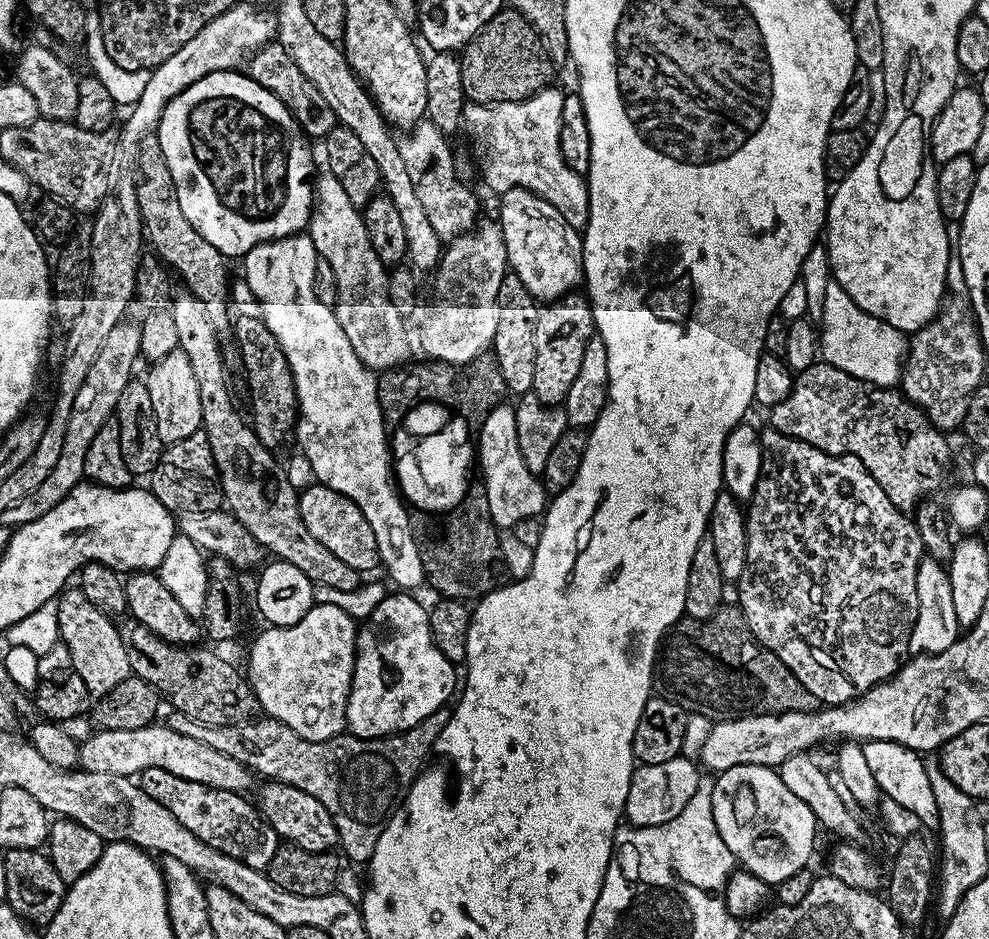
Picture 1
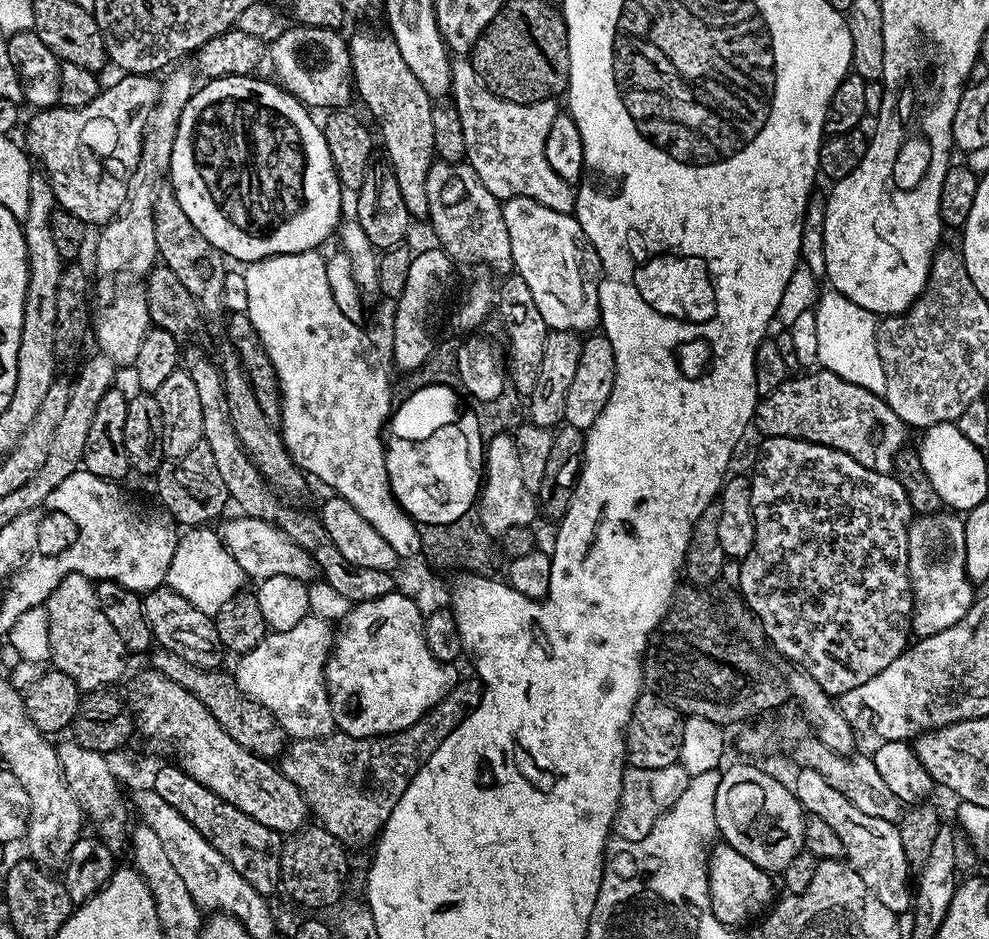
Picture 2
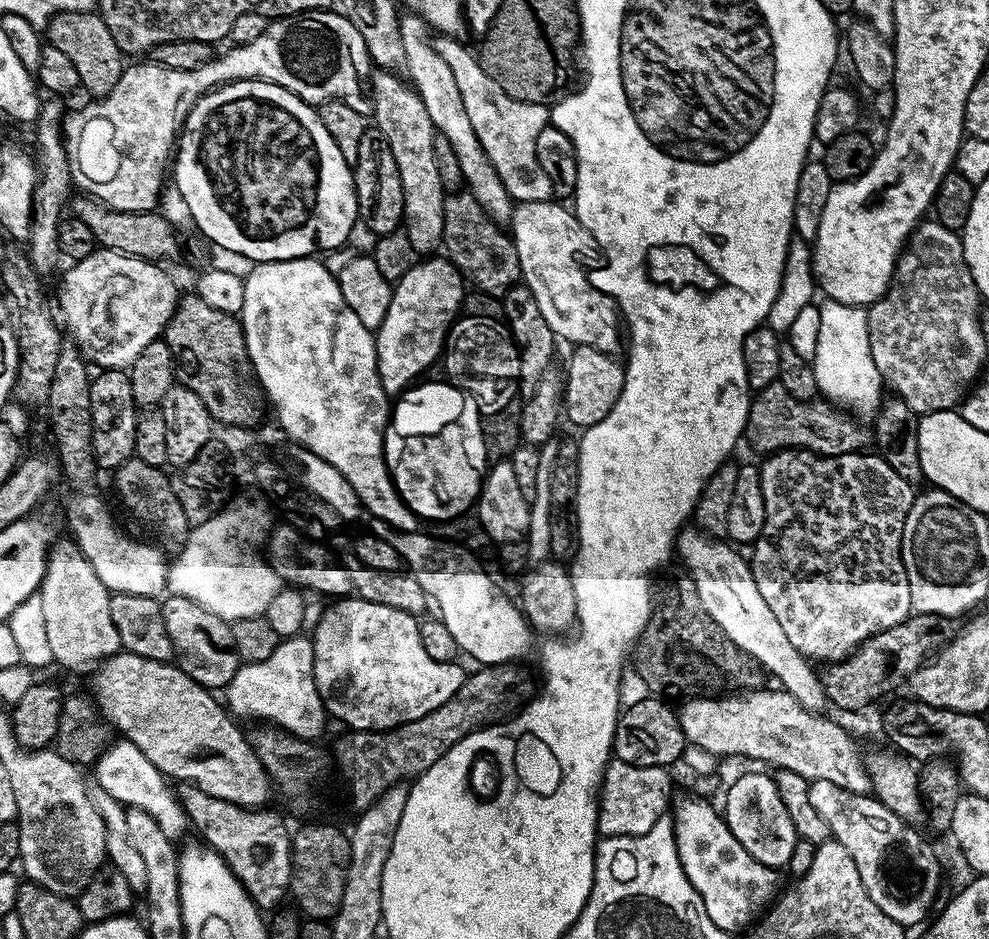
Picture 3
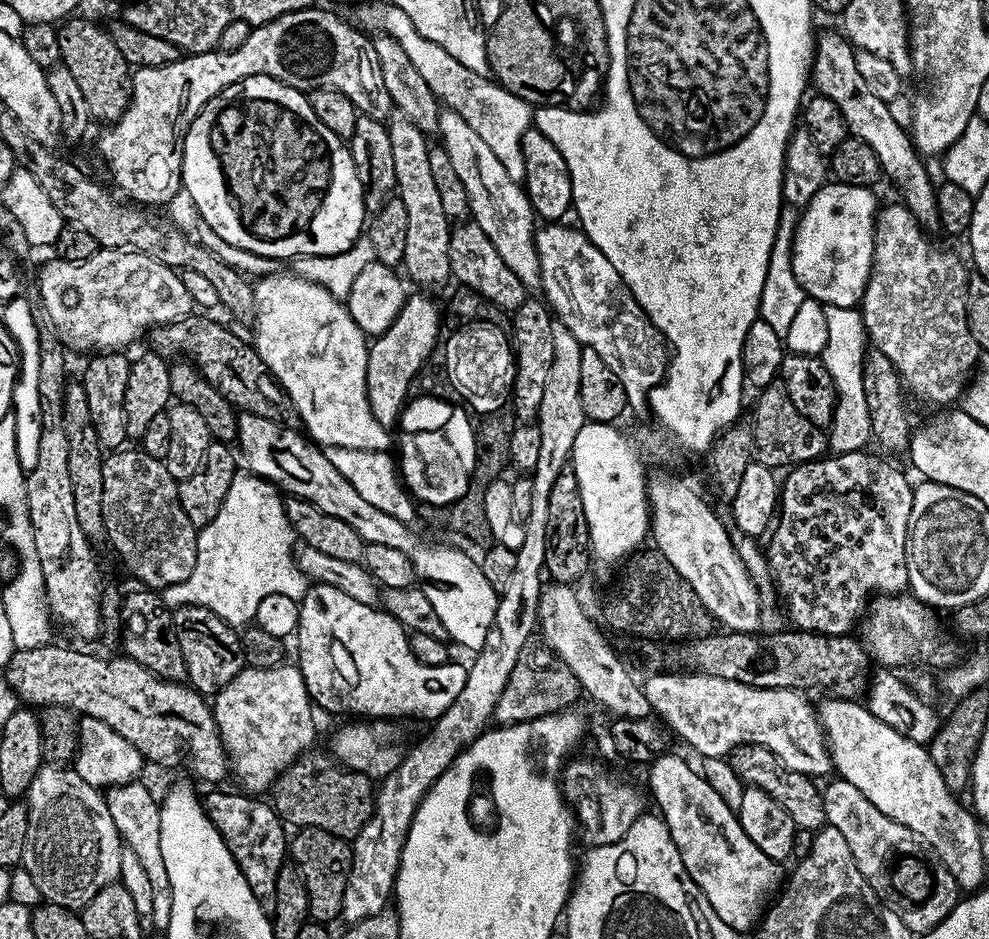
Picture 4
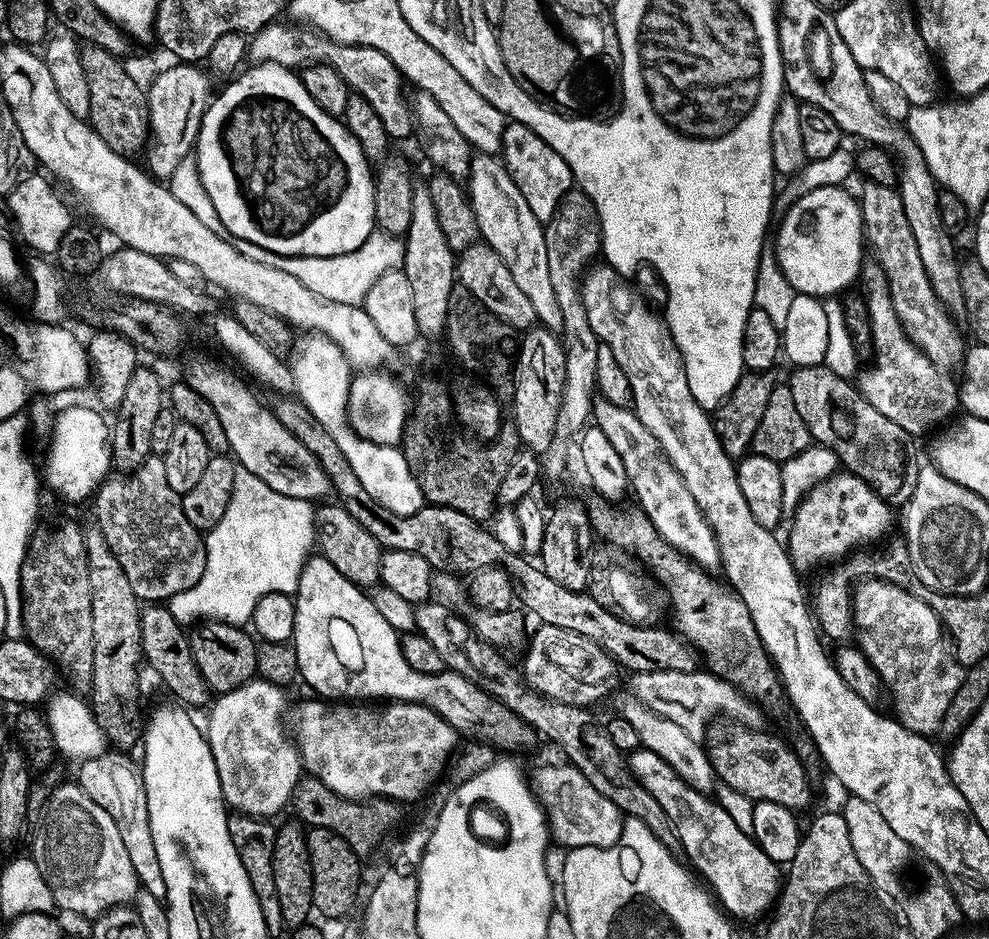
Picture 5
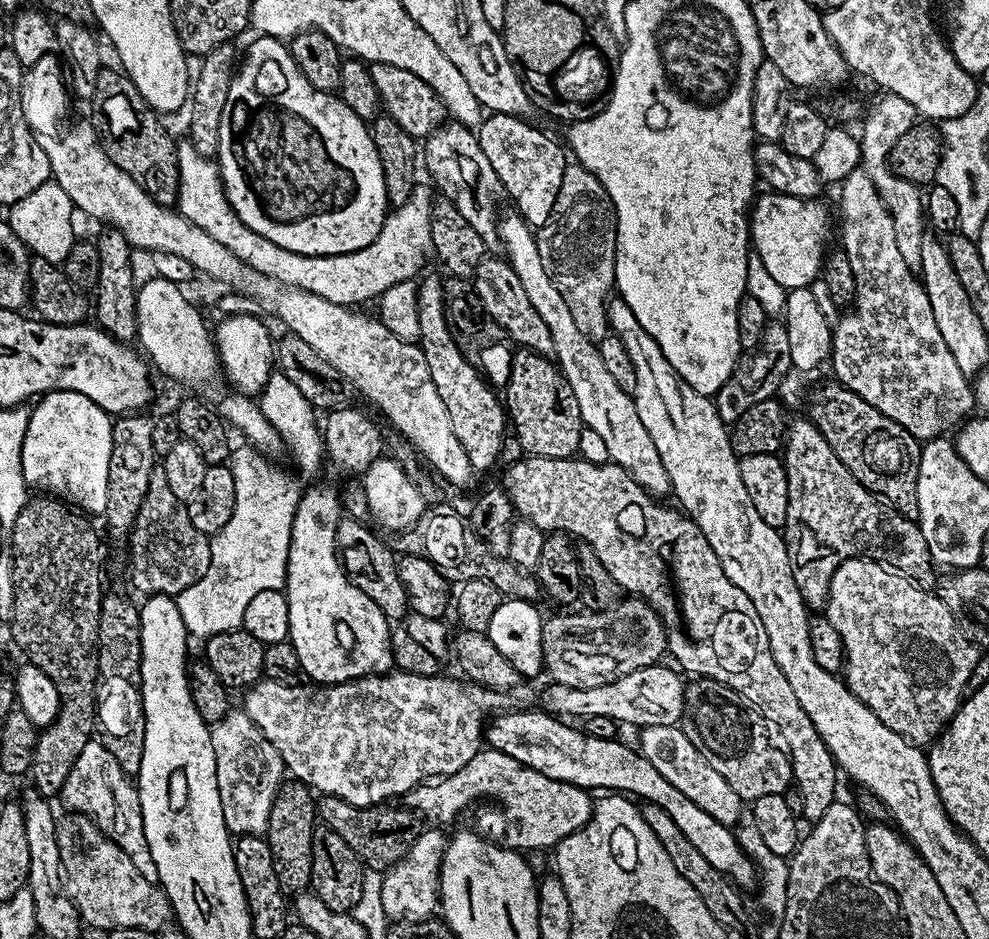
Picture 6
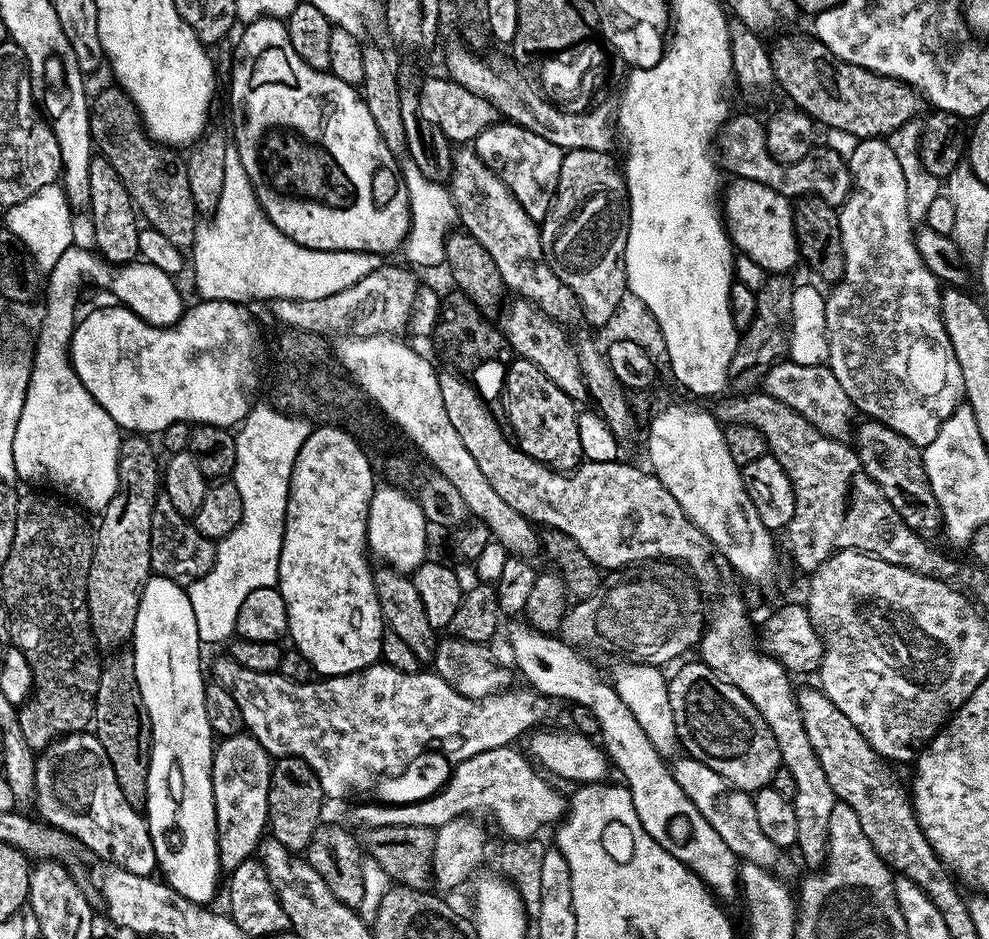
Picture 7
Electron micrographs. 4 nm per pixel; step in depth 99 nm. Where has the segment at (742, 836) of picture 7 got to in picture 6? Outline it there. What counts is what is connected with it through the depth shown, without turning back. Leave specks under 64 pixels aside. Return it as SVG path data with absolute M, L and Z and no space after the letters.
M671 724L670 726L650 726L639 729L640 751L644 757L657 770L666 782L674 786L676 790L681 790L690 801L696 806L705 810L715 821L722 822L729 826L736 826L740 822L742 815L742 801L738 794L722 778L709 762L700 754L700 750L690 742L690 738L684 733L683 727Z

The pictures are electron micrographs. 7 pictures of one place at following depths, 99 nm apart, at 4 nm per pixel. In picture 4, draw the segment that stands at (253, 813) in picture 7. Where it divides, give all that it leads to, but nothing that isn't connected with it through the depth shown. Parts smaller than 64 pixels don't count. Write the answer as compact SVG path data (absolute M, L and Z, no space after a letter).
M285 662L273 668L244 667L221 692L216 693L211 709L216 715L216 725L228 752L231 775L234 780L236 776L237 782L241 784L237 785L245 793L267 793L280 773L287 770L296 757L315 745L312 744L316 740L316 724L312 721L314 705L306 690L306 682L295 663Z

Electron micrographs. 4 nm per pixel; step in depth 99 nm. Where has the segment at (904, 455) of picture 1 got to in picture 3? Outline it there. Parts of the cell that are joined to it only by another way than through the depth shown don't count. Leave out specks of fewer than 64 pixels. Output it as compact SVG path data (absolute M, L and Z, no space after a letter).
M777 382L759 389L751 397L744 436L746 444L748 440L754 451L764 452L763 454L799 448L802 452L816 452L820 456L841 456L847 452L859 452L865 447L863 444L867 440L869 443L869 433L867 436L859 427L863 428L837 405L823 398L799 400Z

